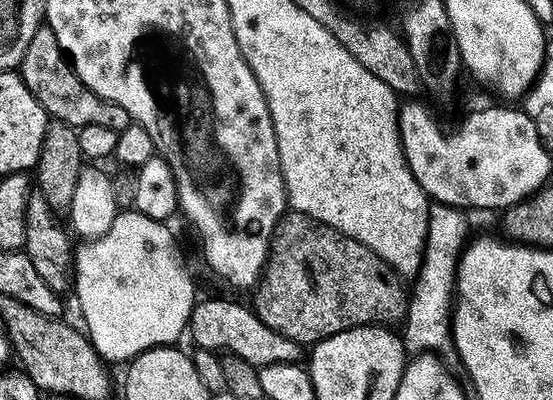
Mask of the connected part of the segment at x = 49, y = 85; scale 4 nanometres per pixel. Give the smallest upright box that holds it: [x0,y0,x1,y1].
[18,25,133,133]

